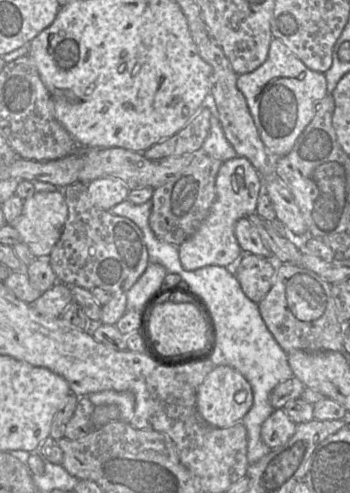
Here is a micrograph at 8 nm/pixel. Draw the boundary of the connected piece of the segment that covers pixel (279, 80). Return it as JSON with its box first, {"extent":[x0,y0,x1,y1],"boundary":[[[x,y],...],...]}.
{"extent":[237,38,327,158],"boundary":[[[273,38],[267,59],[251,73],[237,77],[237,88],[244,95],[248,109],[262,143],[273,158],[287,155],[297,138],[314,117],[316,105],[327,96],[327,82],[324,73],[312,71],[297,58],[290,49],[277,38]]]}

